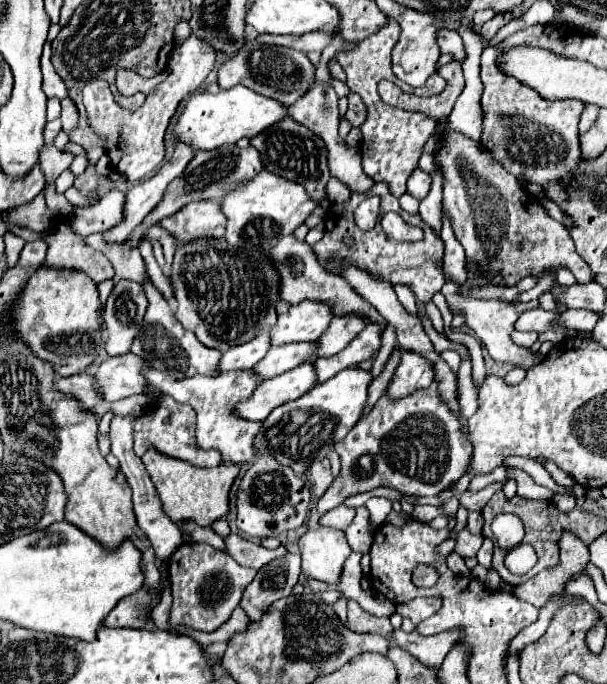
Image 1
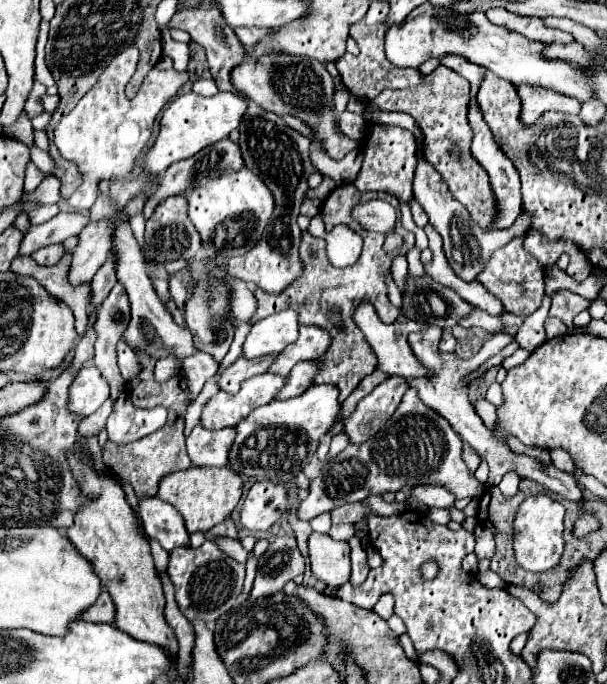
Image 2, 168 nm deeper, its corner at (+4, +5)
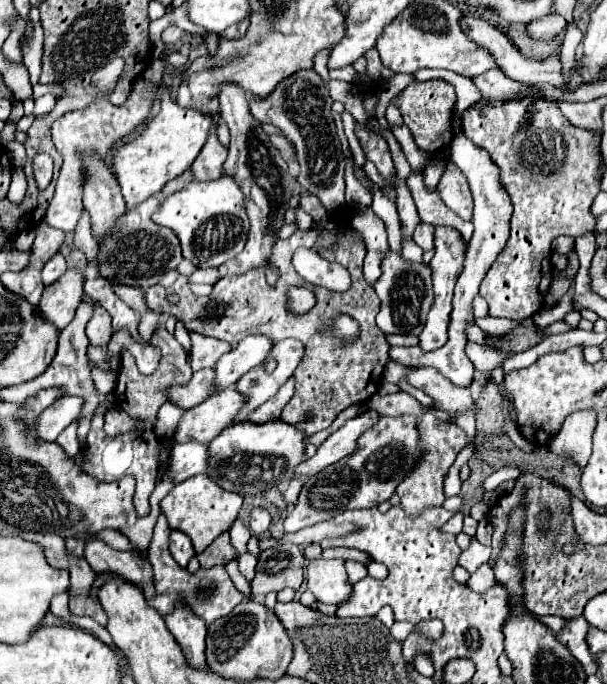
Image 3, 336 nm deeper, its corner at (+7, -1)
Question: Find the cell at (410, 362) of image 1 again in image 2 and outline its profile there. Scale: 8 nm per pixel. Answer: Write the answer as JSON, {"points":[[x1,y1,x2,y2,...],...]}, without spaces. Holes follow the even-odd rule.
{"points":[[388,377,370,395,360,399,356,409,346,417,342,429,348,435,350,443,360,445,374,437,380,431,380,427,392,417,406,389,408,389,406,379]]}

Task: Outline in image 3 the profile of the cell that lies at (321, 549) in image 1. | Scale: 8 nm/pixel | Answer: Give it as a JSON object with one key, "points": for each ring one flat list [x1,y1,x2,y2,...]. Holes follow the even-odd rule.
{"points":[[313,559,307,565,307,587,321,603,341,605,351,595,343,559]]}

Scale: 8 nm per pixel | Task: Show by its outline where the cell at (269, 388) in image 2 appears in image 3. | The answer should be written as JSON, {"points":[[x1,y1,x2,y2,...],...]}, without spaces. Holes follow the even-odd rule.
{"points":[[227,387,225,391,211,395,197,407,185,411,175,431,177,443,211,443,225,427,229,427,229,423,233,423,237,411,241,411,243,405,245,399,237,395,235,387]]}

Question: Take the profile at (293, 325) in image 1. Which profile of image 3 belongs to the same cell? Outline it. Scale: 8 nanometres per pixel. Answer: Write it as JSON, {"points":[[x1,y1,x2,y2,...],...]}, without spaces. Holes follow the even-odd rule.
{"points":[[267,335,245,337,237,347,233,347,217,361,215,387,221,391,225,387,235,385,237,379,241,379,241,375,261,365,269,357,271,349,273,349,273,341]]}

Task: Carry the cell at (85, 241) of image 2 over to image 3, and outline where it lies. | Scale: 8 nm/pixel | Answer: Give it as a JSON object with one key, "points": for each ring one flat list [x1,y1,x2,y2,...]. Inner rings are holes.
{"points":[[67,269,61,279,47,285,39,303,45,321,57,325,57,329,65,329,85,295,83,285,85,277,79,269]]}

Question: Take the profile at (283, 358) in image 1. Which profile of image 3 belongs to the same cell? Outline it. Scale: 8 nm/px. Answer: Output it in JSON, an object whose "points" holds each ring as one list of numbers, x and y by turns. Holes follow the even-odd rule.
{"points":[[201,369,197,373,193,373,193,377,187,385,175,385,169,391,169,401,173,401,175,405,179,405,183,409,189,409,189,407,195,407,197,403,205,401,213,393,217,393,217,391,213,391,213,369]]}

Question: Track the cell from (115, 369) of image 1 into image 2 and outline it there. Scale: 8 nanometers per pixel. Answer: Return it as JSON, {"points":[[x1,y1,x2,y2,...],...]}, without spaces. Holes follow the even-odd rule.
{"points":[[84,367,70,385,68,411,86,417,94,413,108,399,108,395,110,389,108,383,104,383,104,377,100,377,100,371,96,367]]}

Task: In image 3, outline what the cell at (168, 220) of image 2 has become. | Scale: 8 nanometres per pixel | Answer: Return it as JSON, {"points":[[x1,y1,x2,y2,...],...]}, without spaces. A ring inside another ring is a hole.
{"points":[[149,197,133,211,127,211,111,231,111,235,105,239,103,247,99,249,99,273,107,279,117,279,125,285,137,285,137,287,151,287,163,279,165,273,171,269,177,269,177,265,183,261,181,255,181,241,173,231,167,227,161,227,153,223,151,215,157,211,159,199]]}

